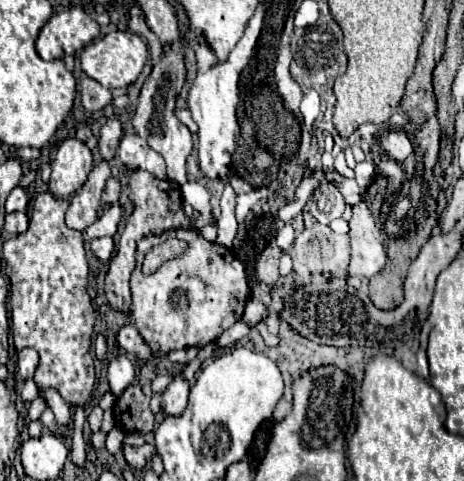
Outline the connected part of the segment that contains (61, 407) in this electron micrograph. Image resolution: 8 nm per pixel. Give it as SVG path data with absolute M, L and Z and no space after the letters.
M44 390L44 392L40 392L40 398L46 400L48 408L54 412L56 422L58 422L60 426L68 426L68 424L70 424L72 412L70 412L68 404L62 400L62 396L60 396L56 390Z

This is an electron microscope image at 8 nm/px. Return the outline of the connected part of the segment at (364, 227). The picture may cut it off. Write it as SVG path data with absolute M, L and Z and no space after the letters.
M364 200L352 206L348 234L350 234L350 262L346 266L346 274L372 278L384 268L386 252L382 232L376 228L374 218Z

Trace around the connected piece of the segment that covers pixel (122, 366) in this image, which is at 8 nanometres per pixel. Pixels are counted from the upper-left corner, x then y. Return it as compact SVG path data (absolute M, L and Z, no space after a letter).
M118 356L110 362L108 366L108 382L110 382L110 390L120 396L132 382L134 382L136 370L134 364L128 356Z

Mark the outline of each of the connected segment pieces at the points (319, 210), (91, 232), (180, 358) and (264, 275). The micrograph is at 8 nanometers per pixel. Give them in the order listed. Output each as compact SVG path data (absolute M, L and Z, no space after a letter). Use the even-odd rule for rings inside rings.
M320 182L308 200L308 212L320 224L330 224L334 218L340 218L344 208L346 208L346 204L344 204L342 194L330 182Z
M120 204L110 206L108 210L102 212L102 216L92 226L88 226L84 230L84 238L86 240L96 240L96 238L102 238L102 236L114 236L118 232L116 226L120 224L124 212L124 206L120 206ZM116 208L122 208L122 210L118 210L120 214L116 214ZM112 218L114 218L114 222L112 222Z
M188 347L181 350L175 350L168 354L168 358L171 362L175 364L184 365L192 361L199 352L198 347Z
M272 242L258 258L256 262L256 278L268 286L274 286L280 278L278 274L278 260L282 256L282 250Z

